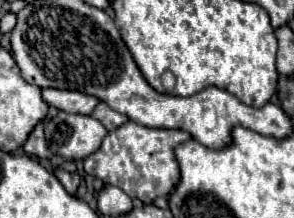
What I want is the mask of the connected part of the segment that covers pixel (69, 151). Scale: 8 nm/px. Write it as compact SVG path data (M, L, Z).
M60 111L44 131L52 153L58 153L66 159L84 159L98 151L108 133L98 119L66 111Z

